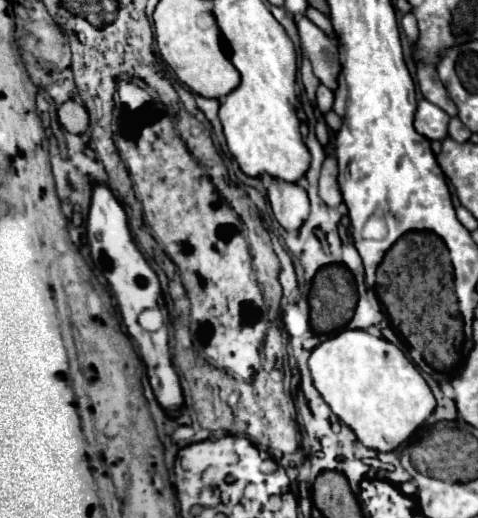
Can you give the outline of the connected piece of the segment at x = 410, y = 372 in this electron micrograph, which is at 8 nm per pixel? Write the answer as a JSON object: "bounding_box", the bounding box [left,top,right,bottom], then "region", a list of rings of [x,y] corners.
{"bounding_box":[308,330,436,452],"region":[[[342,330],[340,334],[324,340],[312,350],[308,360],[312,380],[324,402],[332,408],[332,412],[352,428],[356,438],[376,452],[392,452],[400,446],[408,436],[434,412],[436,400],[432,396],[430,386],[414,368],[414,364],[404,356],[400,348],[390,344],[384,338],[370,336],[364,330]]]}

